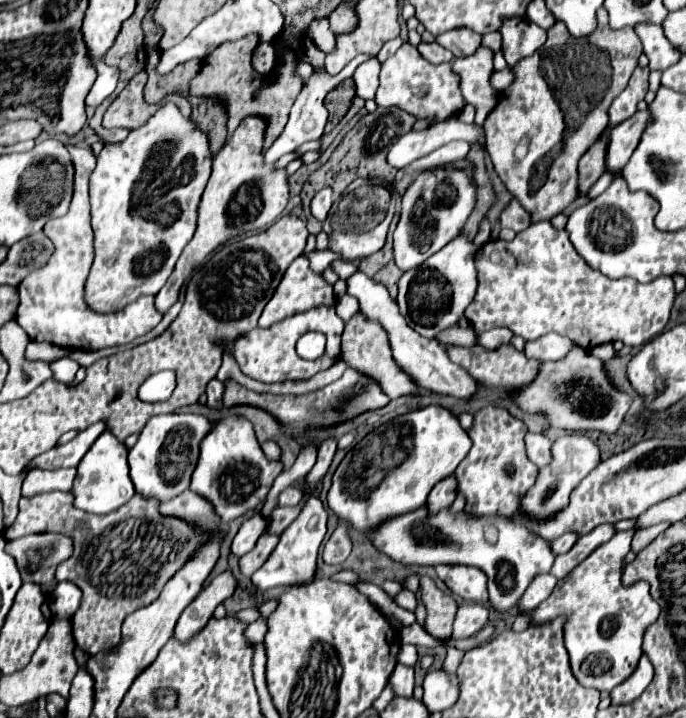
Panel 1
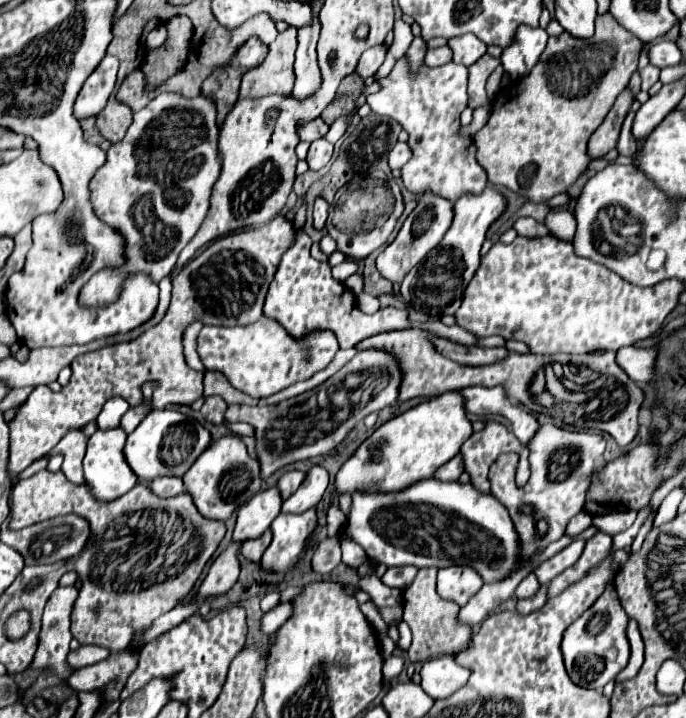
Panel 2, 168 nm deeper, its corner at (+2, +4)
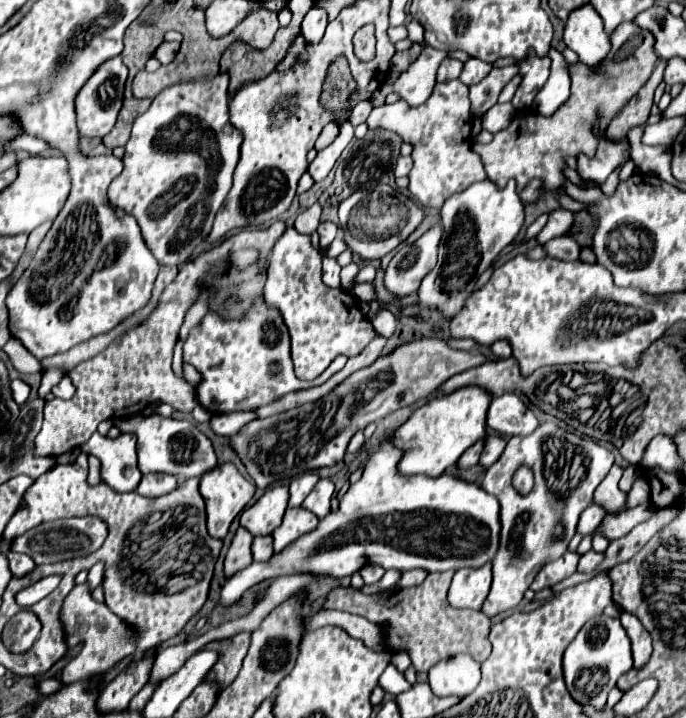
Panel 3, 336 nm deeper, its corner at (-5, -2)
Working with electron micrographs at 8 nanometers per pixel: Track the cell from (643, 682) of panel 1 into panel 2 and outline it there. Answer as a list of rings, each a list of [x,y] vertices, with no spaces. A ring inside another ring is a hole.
[[[629,621],[629,627],[627,627],[627,637],[629,637],[629,643],[631,643],[631,659],[627,663],[627,667],[617,675],[617,683],[623,683],[623,681],[629,681],[633,679],[641,665],[643,665],[643,639],[639,635],[639,629],[637,629],[637,621]]]

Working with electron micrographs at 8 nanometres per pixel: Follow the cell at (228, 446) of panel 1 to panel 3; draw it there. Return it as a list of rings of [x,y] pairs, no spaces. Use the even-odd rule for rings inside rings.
[[[218,465],[200,477],[200,493],[206,501],[206,527],[216,539],[224,539],[232,519],[252,499],[256,485],[244,479],[234,465]]]

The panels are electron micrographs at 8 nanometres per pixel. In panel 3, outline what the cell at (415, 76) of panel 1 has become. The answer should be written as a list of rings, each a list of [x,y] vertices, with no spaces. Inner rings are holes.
[[[458,79],[436,83],[432,95],[420,107],[410,107],[402,99],[394,105],[374,107],[370,117],[366,119],[366,125],[368,129],[390,129],[398,133],[404,141],[414,145],[414,167],[410,171],[408,191],[411,197],[424,207],[440,209],[450,195],[464,191],[474,181],[486,179],[486,171],[480,157],[470,149],[472,115],[468,87],[460,85]]]

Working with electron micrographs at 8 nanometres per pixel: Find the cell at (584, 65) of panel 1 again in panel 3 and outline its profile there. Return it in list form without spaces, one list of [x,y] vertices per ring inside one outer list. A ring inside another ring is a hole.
[[[632,21],[618,25],[612,33],[612,49],[606,61],[602,61],[600,73],[590,71],[582,63],[570,65],[572,95],[570,101],[554,113],[554,117],[534,117],[534,111],[522,111],[514,117],[510,127],[496,133],[488,145],[472,143],[472,151],[480,155],[488,179],[498,187],[506,185],[508,179],[514,179],[518,183],[518,191],[532,179],[542,179],[548,191],[560,189],[566,179],[562,175],[564,159],[578,153],[594,155],[598,135],[592,133],[592,125],[600,123],[602,131],[608,127],[612,115],[618,113],[618,109],[622,109],[622,105],[626,105],[626,101],[630,101],[630,97],[634,97],[650,79],[656,59],[654,35],[650,31],[640,29]]]

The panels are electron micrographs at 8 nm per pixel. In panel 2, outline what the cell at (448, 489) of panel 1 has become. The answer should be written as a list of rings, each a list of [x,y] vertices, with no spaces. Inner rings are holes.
[[[457,455],[455,459],[447,461],[447,463],[435,473],[435,479],[439,479],[439,481],[457,481],[461,473],[463,473],[463,461],[461,461],[461,455]]]

